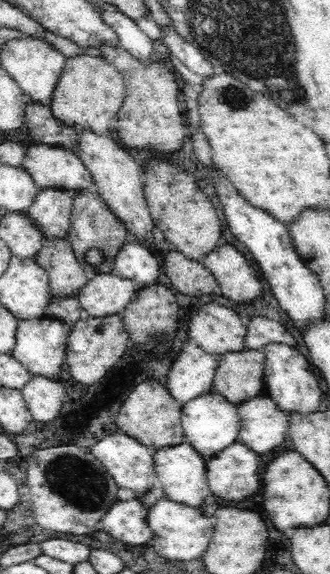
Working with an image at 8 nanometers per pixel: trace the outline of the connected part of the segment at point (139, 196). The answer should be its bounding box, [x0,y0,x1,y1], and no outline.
[75,129,155,250]

